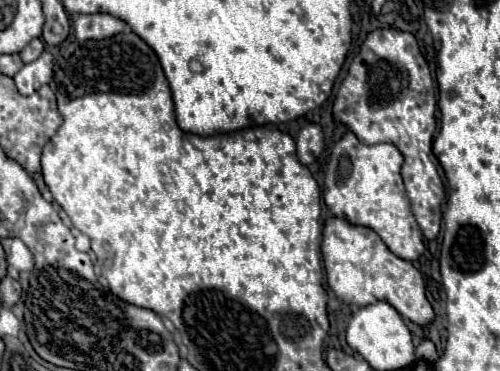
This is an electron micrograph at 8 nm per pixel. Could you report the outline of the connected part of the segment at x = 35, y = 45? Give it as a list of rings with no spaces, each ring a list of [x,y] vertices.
[[[33,39],[19,55],[21,55],[23,63],[29,63],[29,61],[35,61],[41,53],[43,53],[43,41],[41,39]]]

